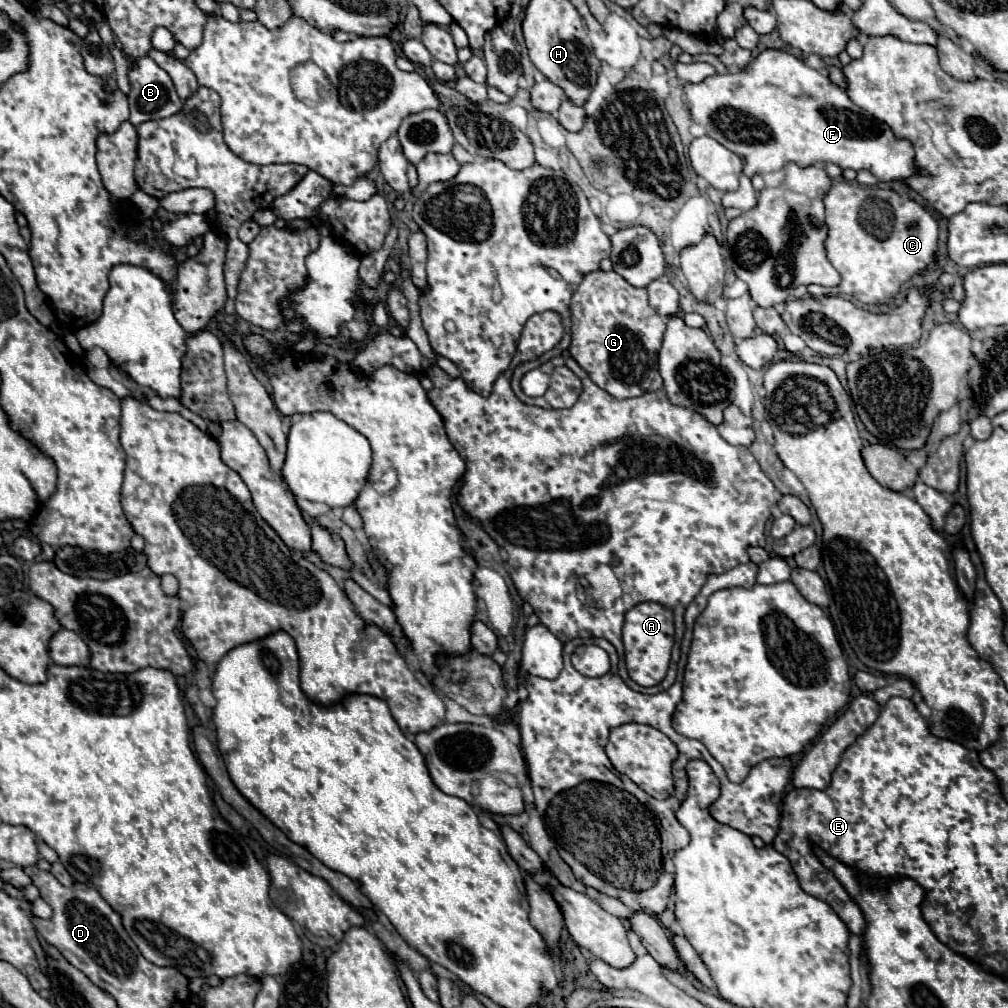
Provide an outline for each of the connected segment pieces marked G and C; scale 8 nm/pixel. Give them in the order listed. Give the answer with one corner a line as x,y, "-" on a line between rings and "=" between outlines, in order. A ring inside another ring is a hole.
590,272
584,276
578,290
572,294
570,302
572,312
572,344
570,356
586,370
590,380
598,384
602,390
610,392
616,398
632,398
642,396
646,392
654,392
662,388
662,378
658,372
658,348
662,344
662,336
666,330
666,318
658,316
654,308
648,304
648,294
644,288
634,288
622,280
616,272
=
842,180
832,184
824,204
828,224
828,260
840,272
842,282
834,288
808,286
812,296
848,294
862,304
888,304
900,294
902,284
934,264
934,254
938,250
938,222
914,200
904,200
888,188
864,188
-
866,200
886,200
886,204
894,208
894,232
890,232
886,240
874,240
874,236
858,224
858,212
862,212
862,204
866,204

